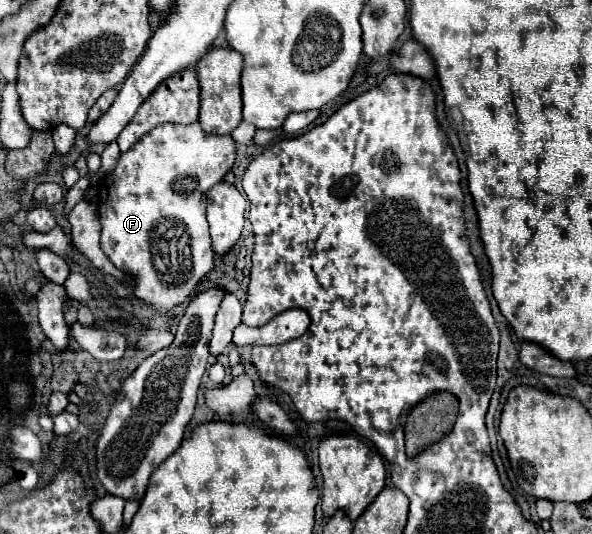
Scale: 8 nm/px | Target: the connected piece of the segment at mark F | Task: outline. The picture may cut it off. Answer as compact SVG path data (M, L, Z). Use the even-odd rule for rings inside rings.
M199 122L189 124L189 126L181 126L181 124L163 124L157 126L155 130L151 130L149 134L145 134L131 150L123 152L119 156L117 168L103 176L105 180L101 180L101 204L99 204L99 220L101 220L101 250L105 252L105 256L123 272L135 276L135 296L139 300L143 300L145 304L153 306L157 312L169 312L171 308L175 308L177 304L187 304L191 300L191 292L197 288L197 284L215 268L215 252L211 250L211 238L209 238L209 224L205 220L205 206L207 206L207 190L211 186L215 186L217 182L223 180L223 176L233 168L235 164L235 142L231 136L211 136L205 134L199 126Z

